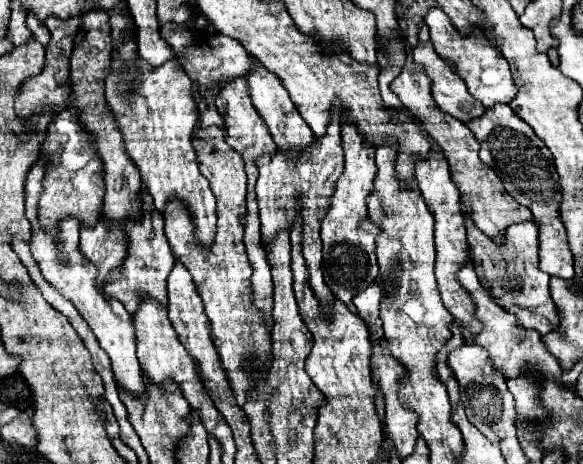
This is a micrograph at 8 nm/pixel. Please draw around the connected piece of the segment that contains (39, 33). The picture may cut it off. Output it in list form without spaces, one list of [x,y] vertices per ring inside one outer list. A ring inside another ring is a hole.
[[[32,16],[26,18],[26,26],[28,26],[28,30],[32,32],[32,38],[34,38],[36,42],[40,42],[40,44],[44,44],[44,46],[50,42],[50,32],[48,32],[48,28],[46,28],[44,24],[40,24],[38,20],[34,20]]]

